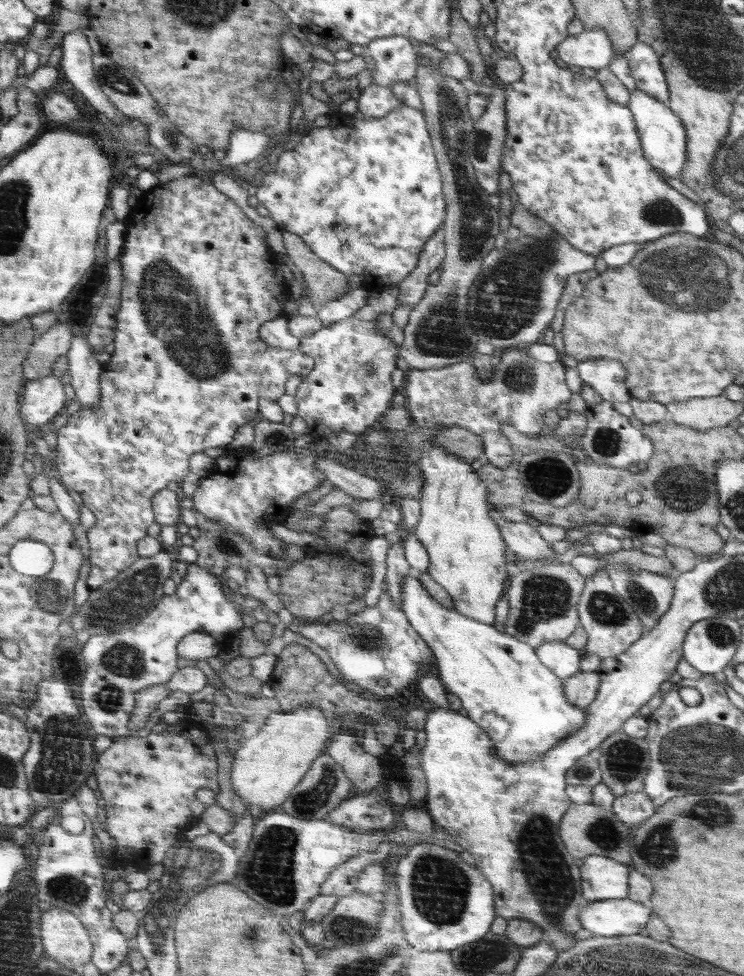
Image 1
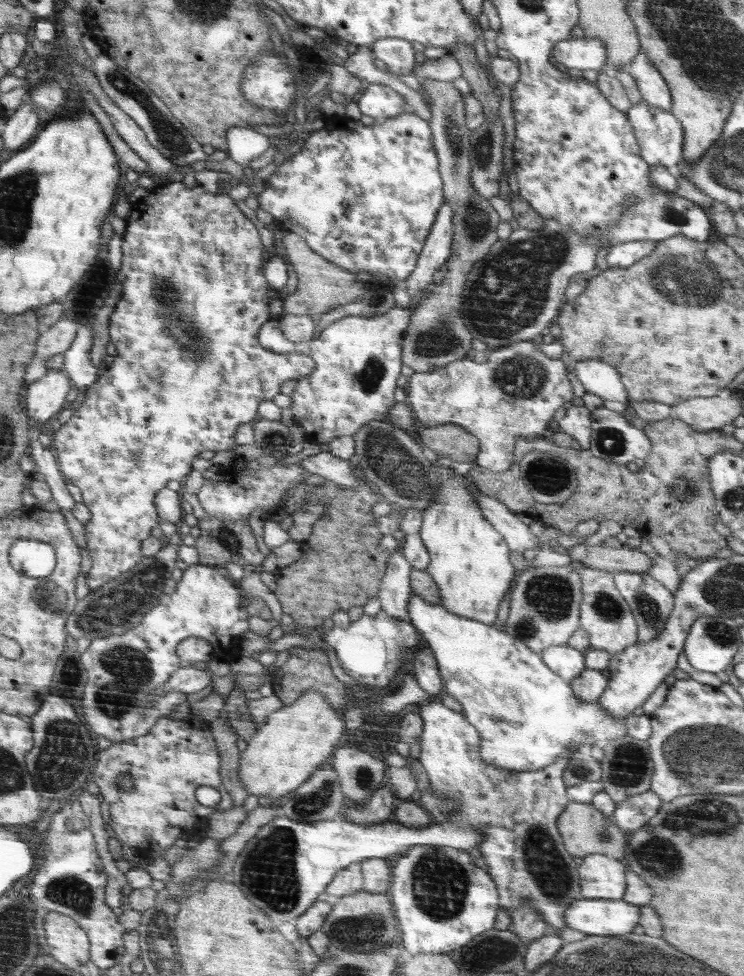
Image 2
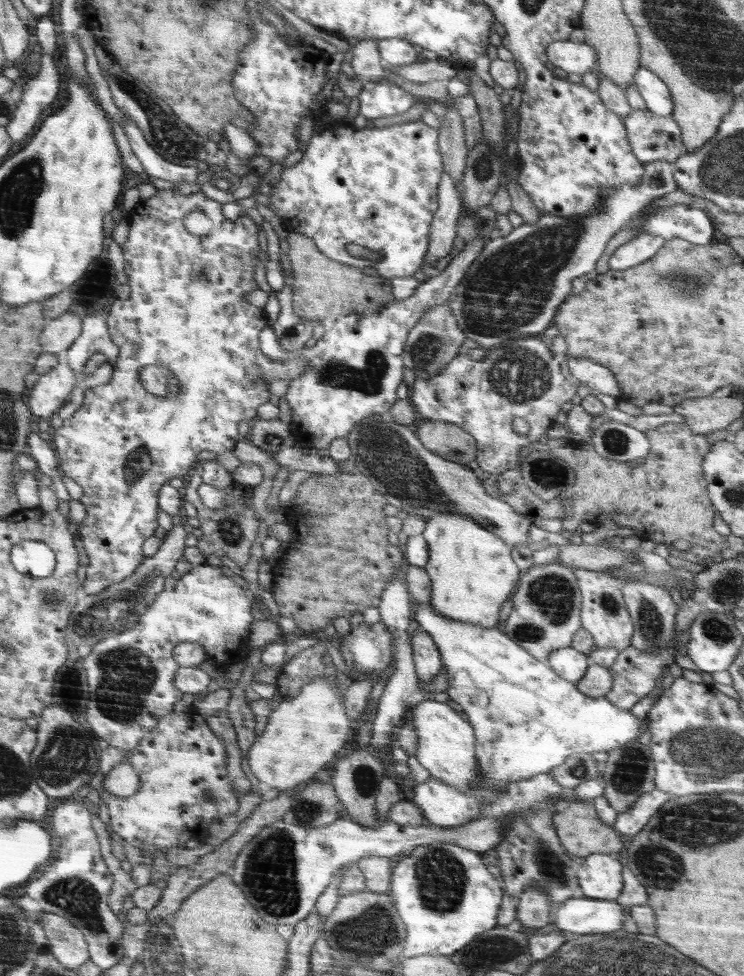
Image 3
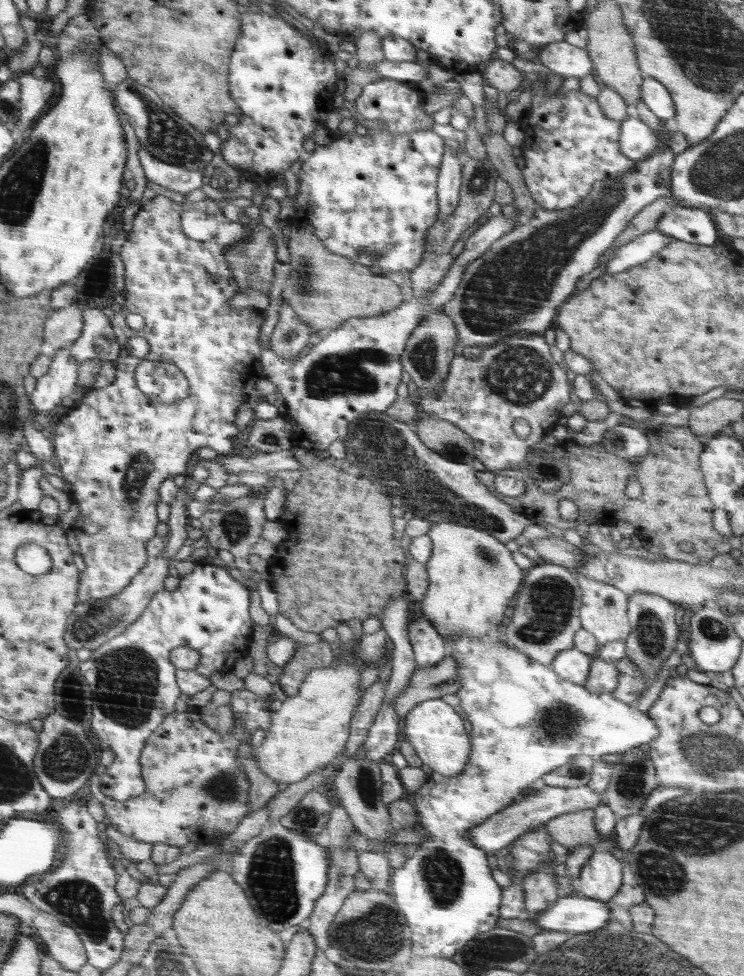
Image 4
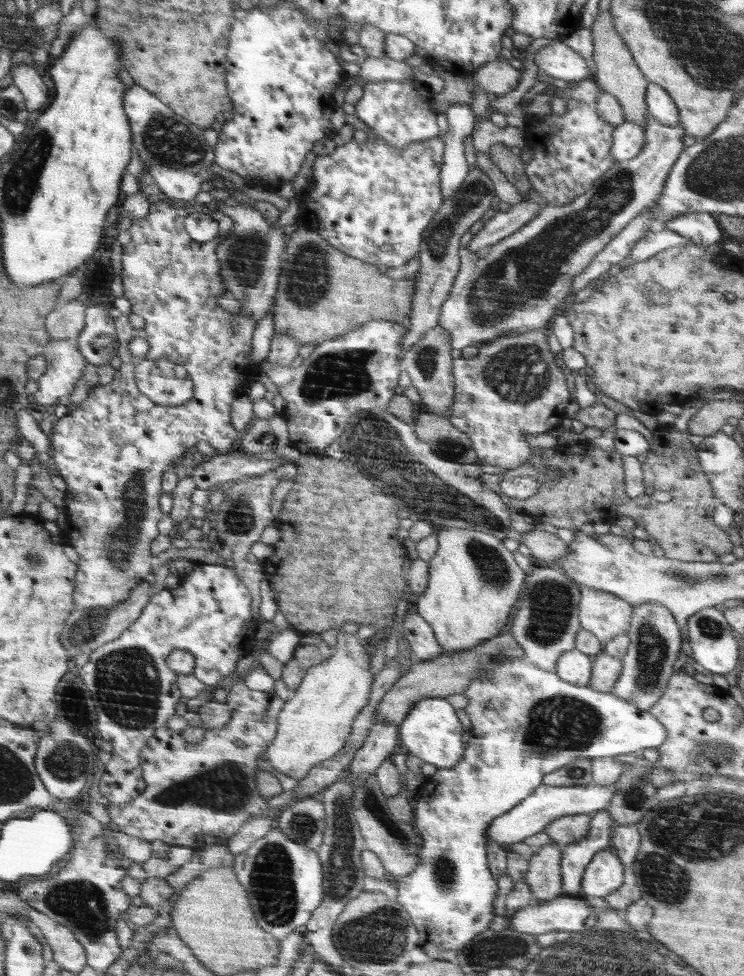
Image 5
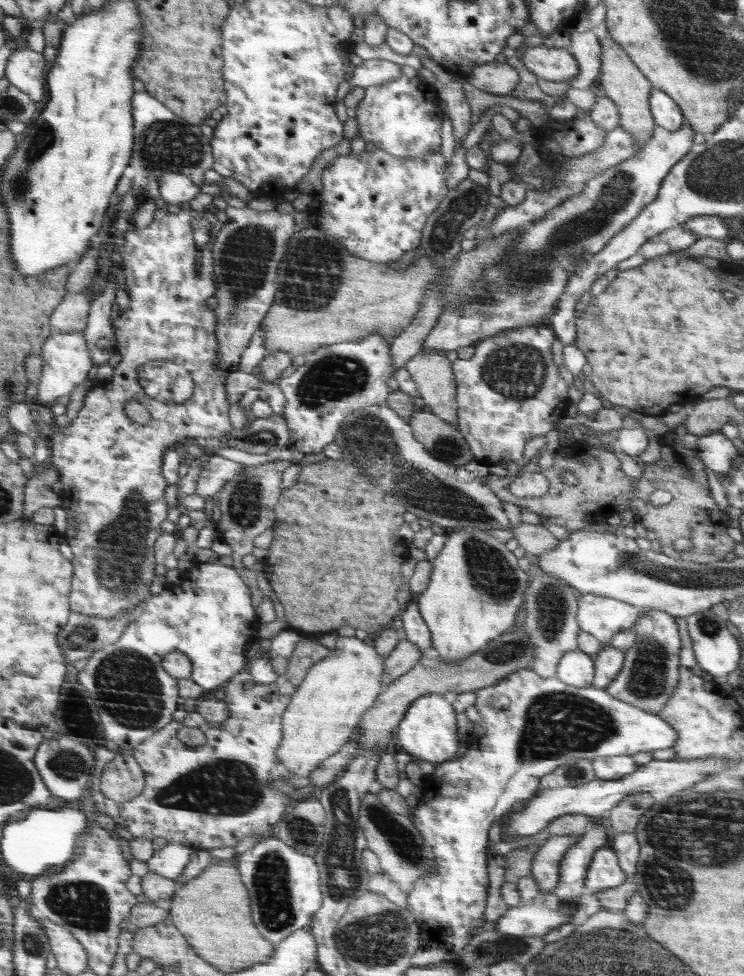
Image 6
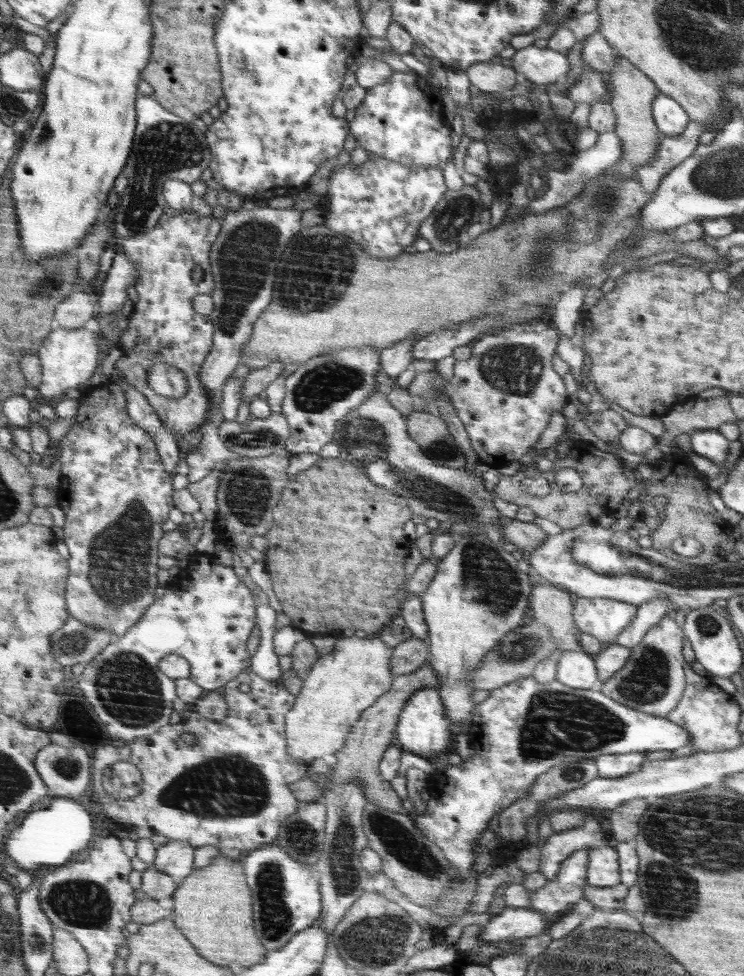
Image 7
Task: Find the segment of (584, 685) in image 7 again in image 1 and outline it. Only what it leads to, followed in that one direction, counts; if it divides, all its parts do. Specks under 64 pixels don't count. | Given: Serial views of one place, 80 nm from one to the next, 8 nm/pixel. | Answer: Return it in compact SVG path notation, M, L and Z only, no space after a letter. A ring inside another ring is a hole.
M564 641L542 643L535 650L537 657L550 667L562 682L574 677L581 670L580 650Z

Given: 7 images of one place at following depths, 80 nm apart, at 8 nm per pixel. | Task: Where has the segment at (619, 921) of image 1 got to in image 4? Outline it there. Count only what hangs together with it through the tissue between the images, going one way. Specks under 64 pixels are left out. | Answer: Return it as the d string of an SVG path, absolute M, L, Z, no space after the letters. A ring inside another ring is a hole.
M579 893L560 897L541 917L534 921L544 931L558 931L572 934L600 930L611 920L606 901L588 898Z

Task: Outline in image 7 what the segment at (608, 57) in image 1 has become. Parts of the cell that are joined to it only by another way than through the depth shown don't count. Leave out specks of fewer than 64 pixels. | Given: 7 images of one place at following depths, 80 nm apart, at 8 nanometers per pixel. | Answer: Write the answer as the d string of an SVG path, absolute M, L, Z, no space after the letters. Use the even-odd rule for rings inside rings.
M534 44L516 51L512 56L511 68L516 72L518 77L528 80L536 85L548 85L558 81L558 78L566 76L570 72L568 58L561 51L546 48L538 48Z

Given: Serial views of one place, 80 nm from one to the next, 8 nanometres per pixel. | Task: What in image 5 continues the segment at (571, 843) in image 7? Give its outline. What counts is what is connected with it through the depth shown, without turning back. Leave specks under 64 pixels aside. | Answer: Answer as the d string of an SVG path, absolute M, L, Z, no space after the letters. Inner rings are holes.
M559 843L547 844L539 847L536 854L530 856L529 869L524 880L530 886L535 902L543 903L561 896L560 858L562 857L563 846Z

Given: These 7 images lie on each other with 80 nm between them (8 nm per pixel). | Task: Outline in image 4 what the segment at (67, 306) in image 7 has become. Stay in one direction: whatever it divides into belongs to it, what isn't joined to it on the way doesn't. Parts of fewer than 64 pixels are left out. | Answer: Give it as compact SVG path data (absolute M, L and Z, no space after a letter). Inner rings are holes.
M76 304L50 315L45 324L45 340L54 350L70 348L84 332L84 311Z

